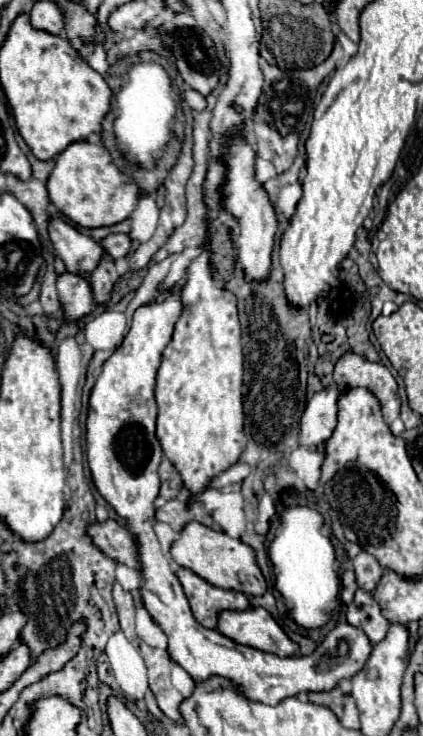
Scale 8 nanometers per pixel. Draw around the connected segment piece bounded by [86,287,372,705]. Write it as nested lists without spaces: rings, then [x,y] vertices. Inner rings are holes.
[[[174,287],[164,301],[150,301],[138,307],[122,345],[112,353],[112,357],[104,361],[90,393],[86,419],[86,455],[94,485],[98,493],[116,509],[116,513],[124,517],[128,529],[132,529],[132,535],[140,545],[140,563],[146,579],[140,587],[144,607],[168,635],[168,653],[172,661],[182,665],[196,683],[202,683],[210,677],[226,677],[238,685],[244,697],[266,705],[278,705],[280,701],[298,693],[330,691],[342,679],[352,679],[370,657],[372,645],[360,629],[348,623],[338,623],[312,655],[294,655],[286,659],[234,643],[214,629],[204,629],[194,619],[182,585],[172,573],[168,559],[160,551],[160,543],[152,529],[156,511],[154,499],[160,491],[158,465],[162,461],[162,447],[154,433],[158,413],[154,383],[162,351],[172,339],[172,331],[180,313],[182,301],[178,287]],[[340,641],[348,643],[348,657],[344,661],[334,661],[332,665],[330,661],[322,661],[322,651],[326,649],[326,653],[334,653]]]

